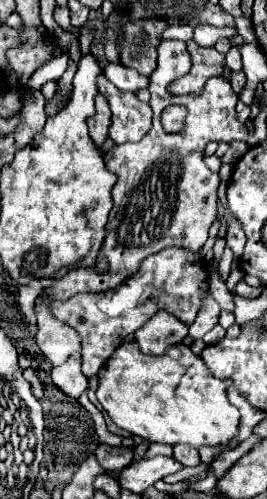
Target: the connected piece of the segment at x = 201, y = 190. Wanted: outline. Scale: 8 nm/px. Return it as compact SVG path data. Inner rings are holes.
M161 40L157 46L157 54L159 54L159 66L157 72L153 72L151 82L149 82L149 92L151 92L151 100L149 106L153 108L153 126L151 130L143 136L143 140L135 142L135 144L119 144L113 150L107 150L103 154L105 158L105 166L113 168L117 174L117 182L113 186L113 208L111 208L111 216L109 216L109 224L107 224L107 238L101 244L99 254L103 254L105 258L109 258L109 270L99 272L95 266L89 268L75 268L69 270L63 278L53 280L53 286L45 288L39 298L35 300L35 318L37 318L37 344L39 350L49 358L49 330L55 332L55 326L61 322L53 318L49 304L53 300L67 300L69 296L75 296L77 292L101 292L105 288L115 288L117 284L121 284L121 280L129 278L133 272L137 272L141 260L153 252L159 252L167 246L183 246L189 250L201 250L201 246L207 240L207 232L209 226L213 224L215 216L217 216L217 186L219 180L215 180L215 174L205 166L203 162L203 150L209 142L225 142L230 144L236 140L249 140L249 130L245 124L241 124L237 120L235 114L235 104L237 104L237 96L231 90L231 84L223 78L209 78L203 86L201 94L185 94L185 96L175 96L169 92L169 86L173 80L185 76L191 69L191 58L186 48L186 43L181 40ZM171 104L183 104L189 110L189 116L185 120L185 128L179 134L165 134L161 128L161 112L171 106Z

